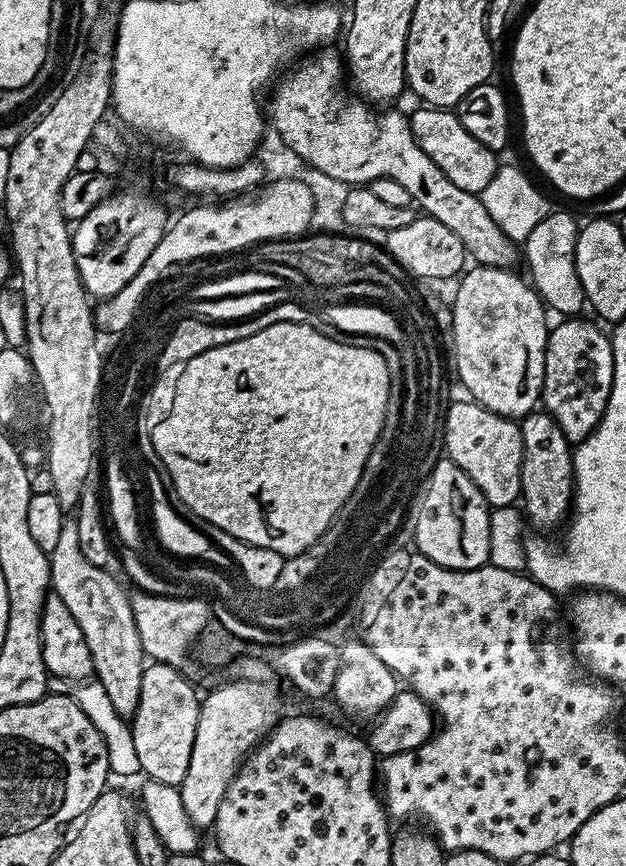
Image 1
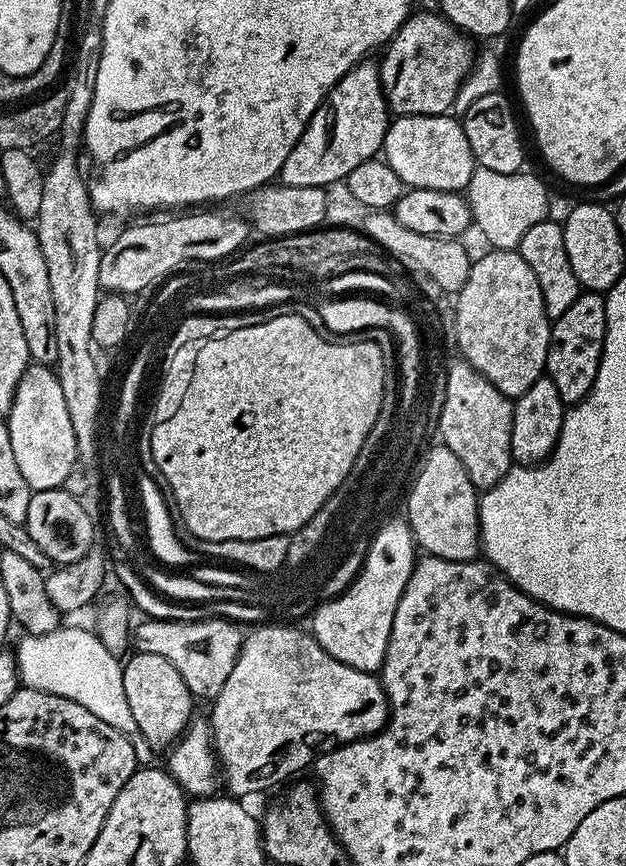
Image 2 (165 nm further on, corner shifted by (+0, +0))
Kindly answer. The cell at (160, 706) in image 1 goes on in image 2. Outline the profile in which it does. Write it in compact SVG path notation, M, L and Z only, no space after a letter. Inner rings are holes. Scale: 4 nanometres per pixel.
M133 651L123 661L122 690L126 690L126 702L130 706L130 714L134 714L134 722L138 722L138 730L142 730L142 738L154 750L164 750L176 743L193 719L192 691L182 682L182 674L174 670L166 658L158 654L142 654Z

